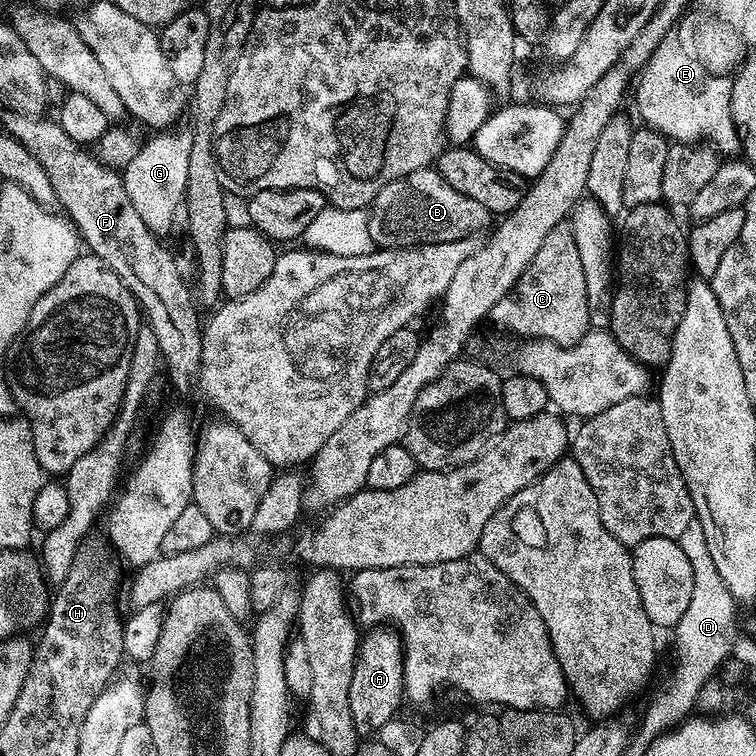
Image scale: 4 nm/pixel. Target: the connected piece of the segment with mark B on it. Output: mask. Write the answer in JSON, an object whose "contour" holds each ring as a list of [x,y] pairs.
{"contour":[[[435,167],[419,168],[414,174],[406,174],[394,182],[390,182],[372,199],[368,214],[368,238],[377,249],[381,248],[417,248],[427,244],[442,242],[458,242],[475,237],[475,232],[484,228],[484,223],[490,220],[490,213],[474,198],[466,198],[466,194],[458,194],[446,178],[442,178]]]}

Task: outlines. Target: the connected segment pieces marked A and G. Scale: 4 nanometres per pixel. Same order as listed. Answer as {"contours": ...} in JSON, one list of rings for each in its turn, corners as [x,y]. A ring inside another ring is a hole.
{"contours":[[[[372,630],[367,633],[368,637],[363,637],[363,640],[359,643],[358,651],[356,654],[356,665],[354,666],[354,670],[352,671],[352,677],[350,678],[350,718],[353,719],[354,722],[354,730],[356,731],[357,737],[360,738],[368,738],[371,734],[379,733],[380,728],[386,726],[388,722],[391,720],[397,719],[398,713],[396,712],[400,708],[400,700],[405,699],[404,695],[404,647],[400,643],[399,639],[391,631],[388,630]]],[[[180,127],[162,130],[152,135],[154,137],[141,145],[136,157],[120,174],[131,206],[157,238],[164,238],[171,230],[176,214],[180,212],[189,177],[193,134],[189,127]]]]}

